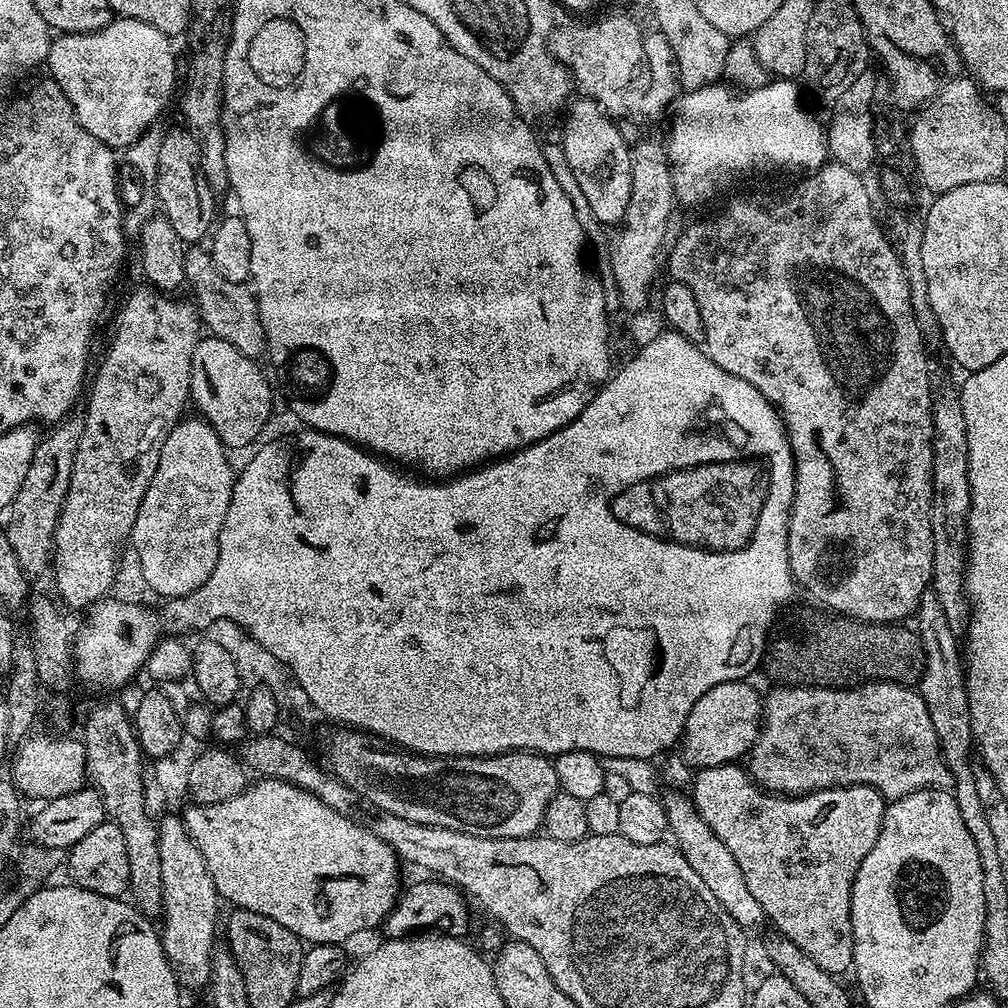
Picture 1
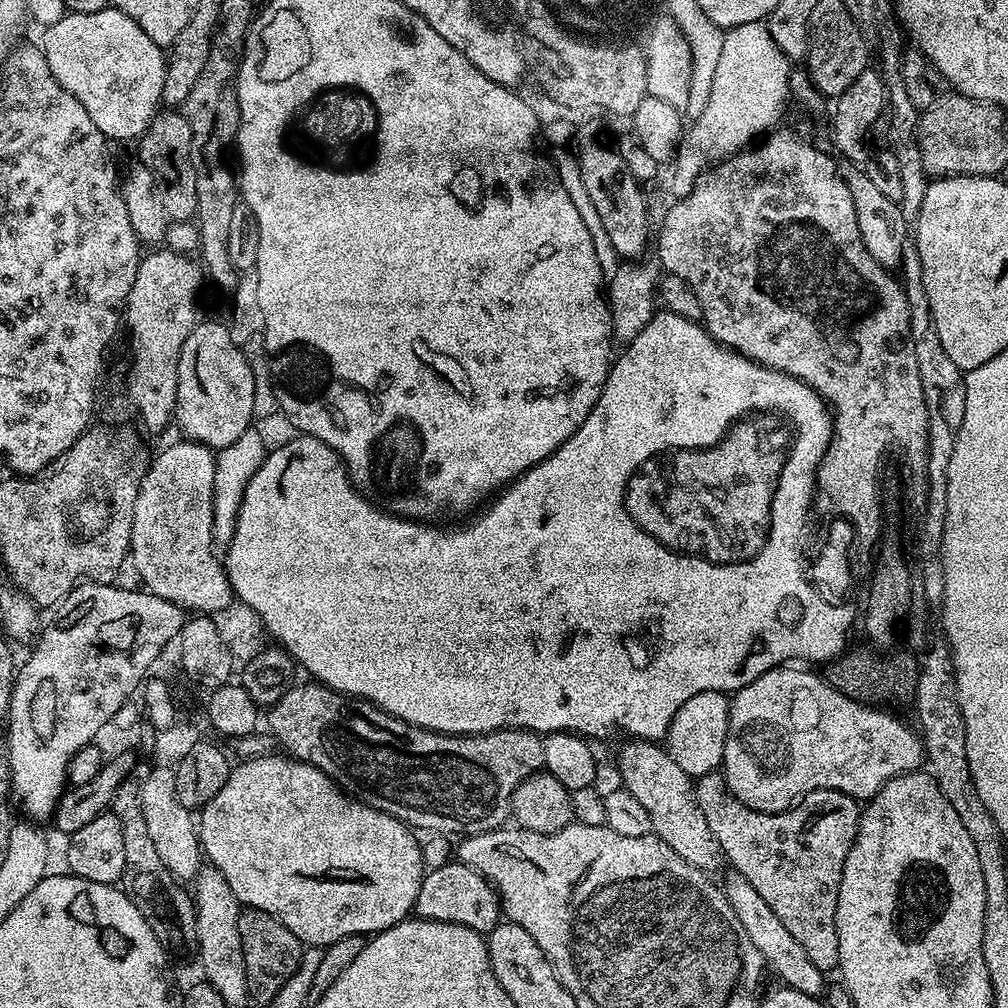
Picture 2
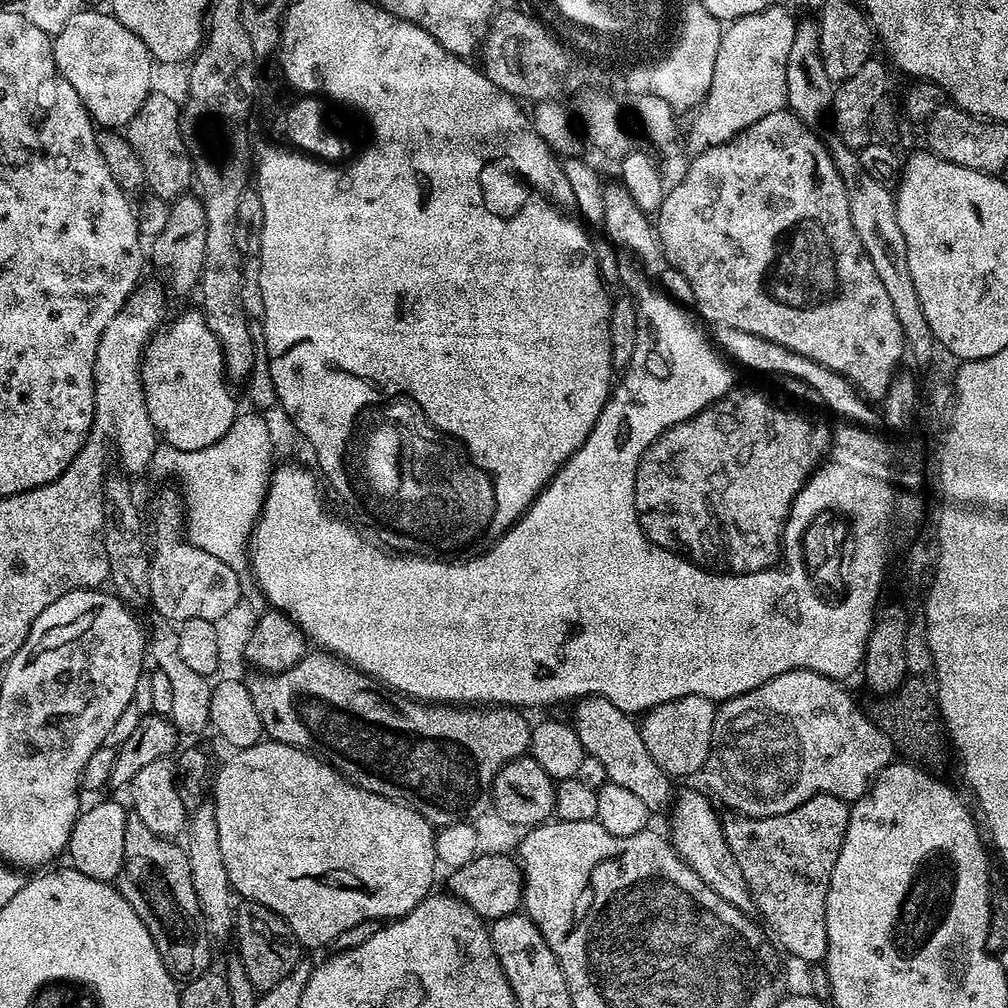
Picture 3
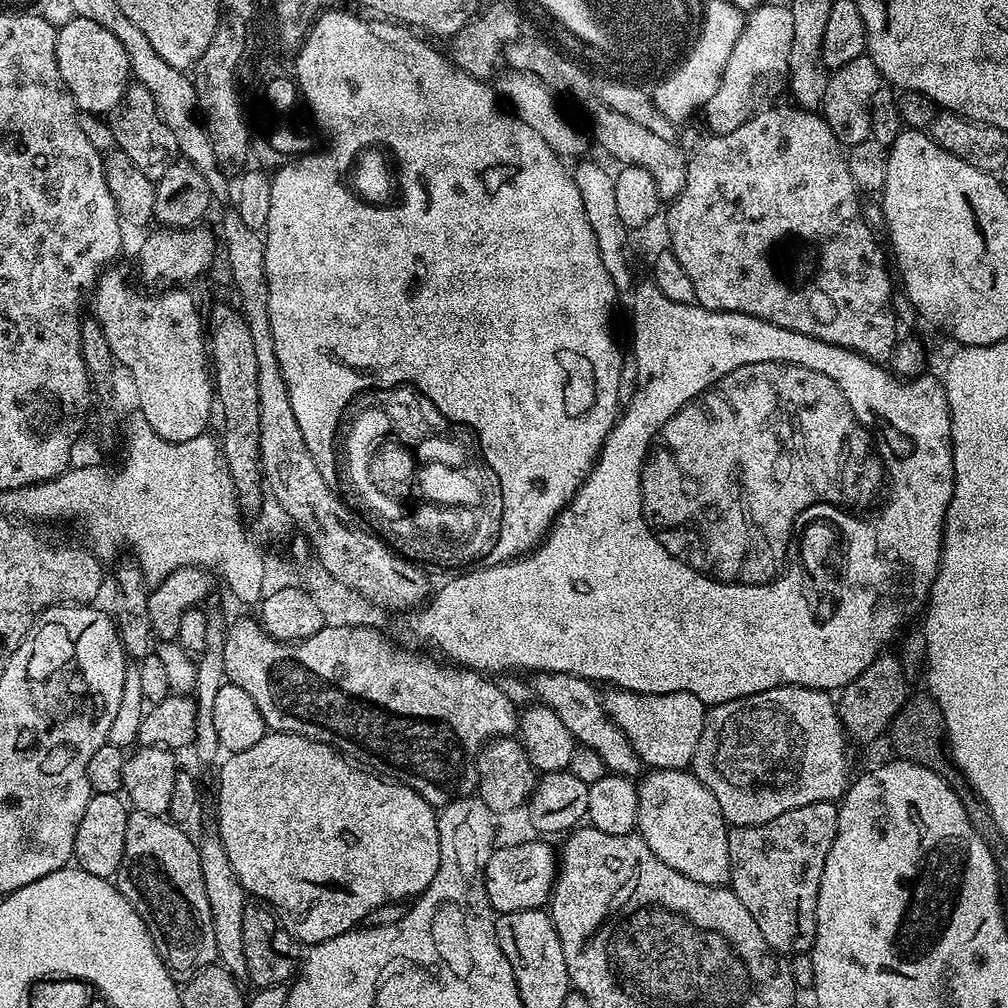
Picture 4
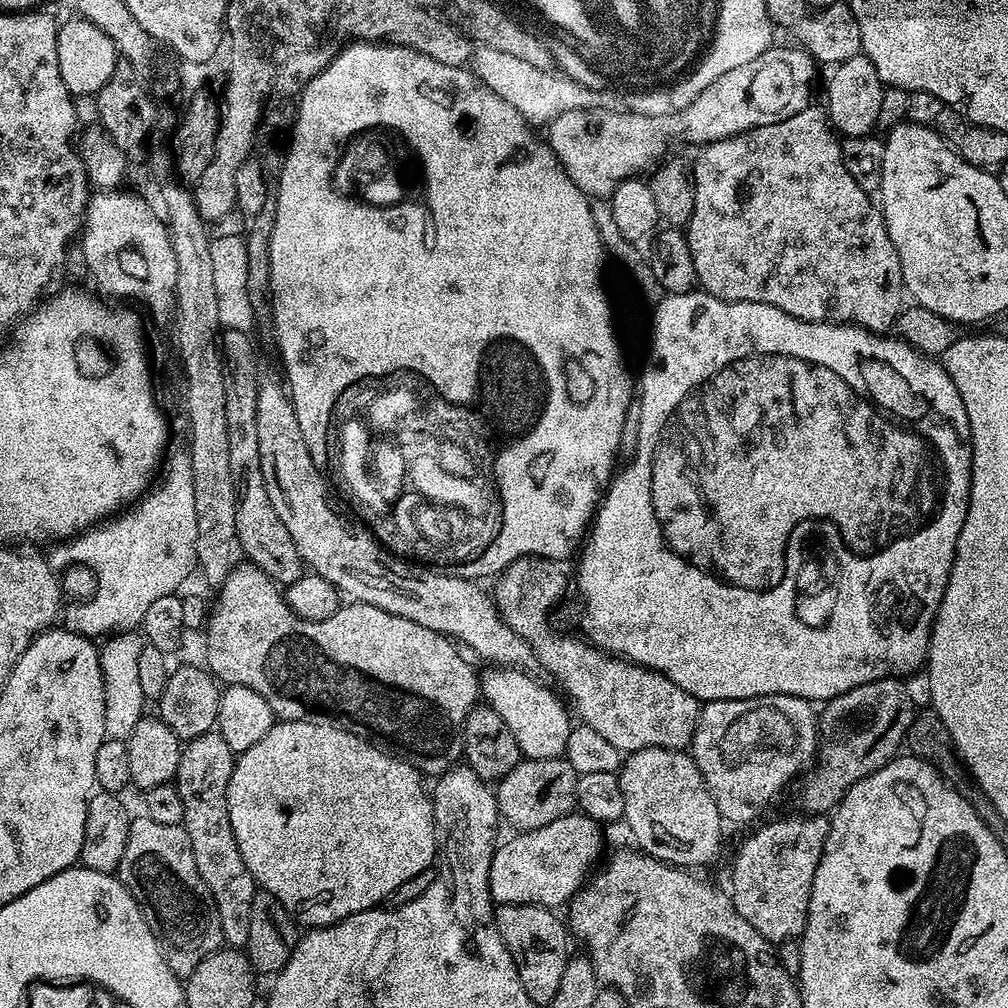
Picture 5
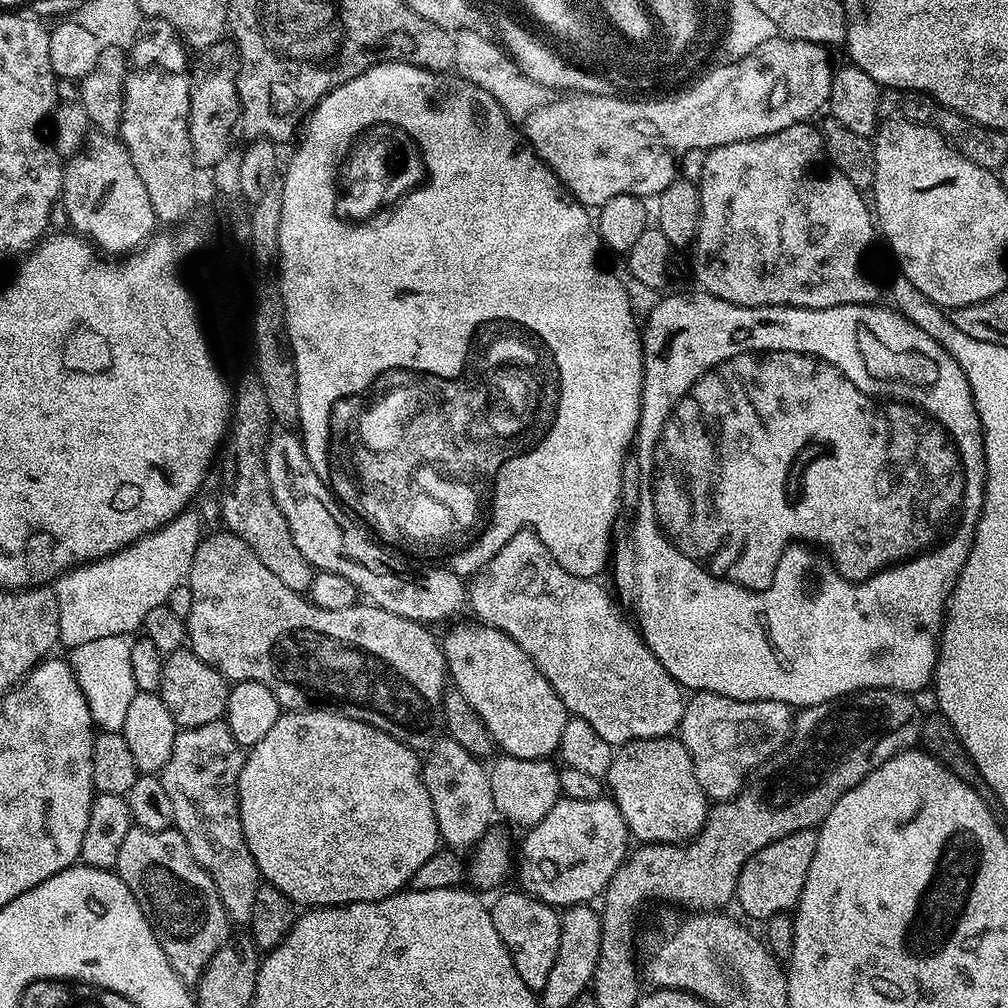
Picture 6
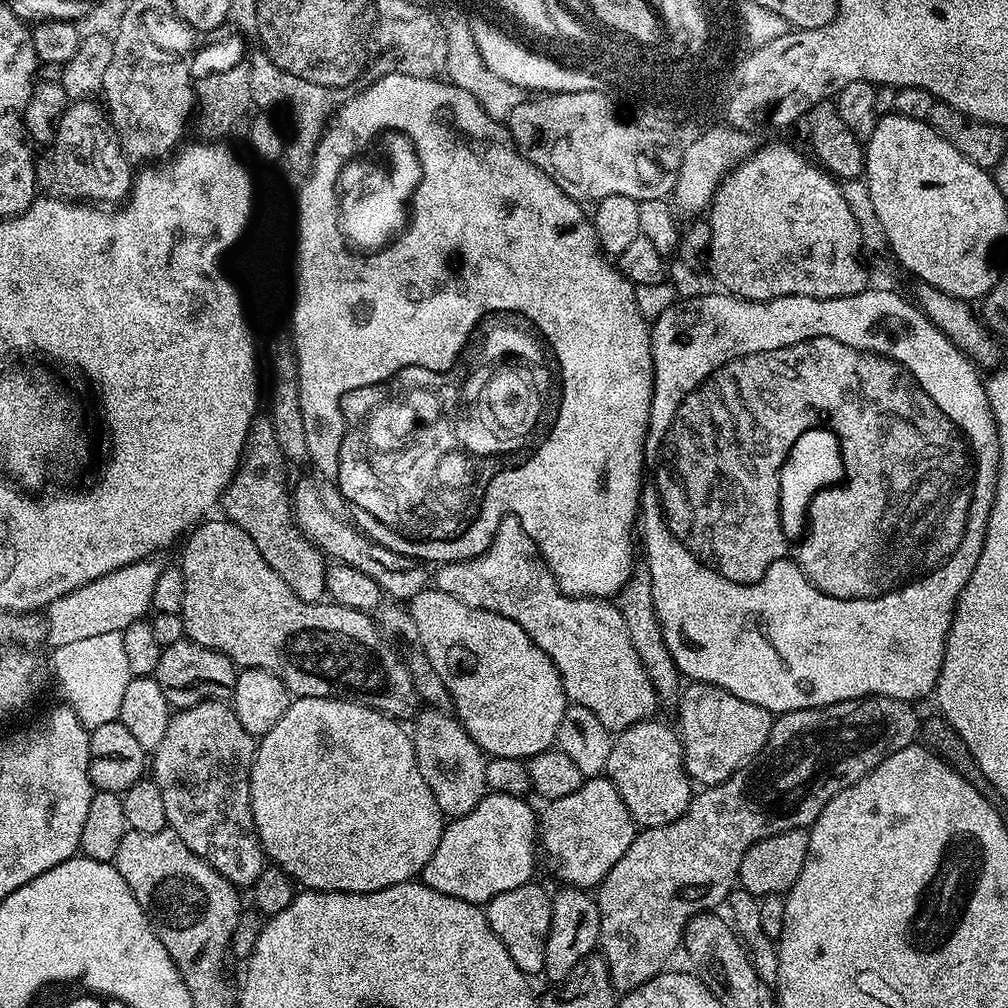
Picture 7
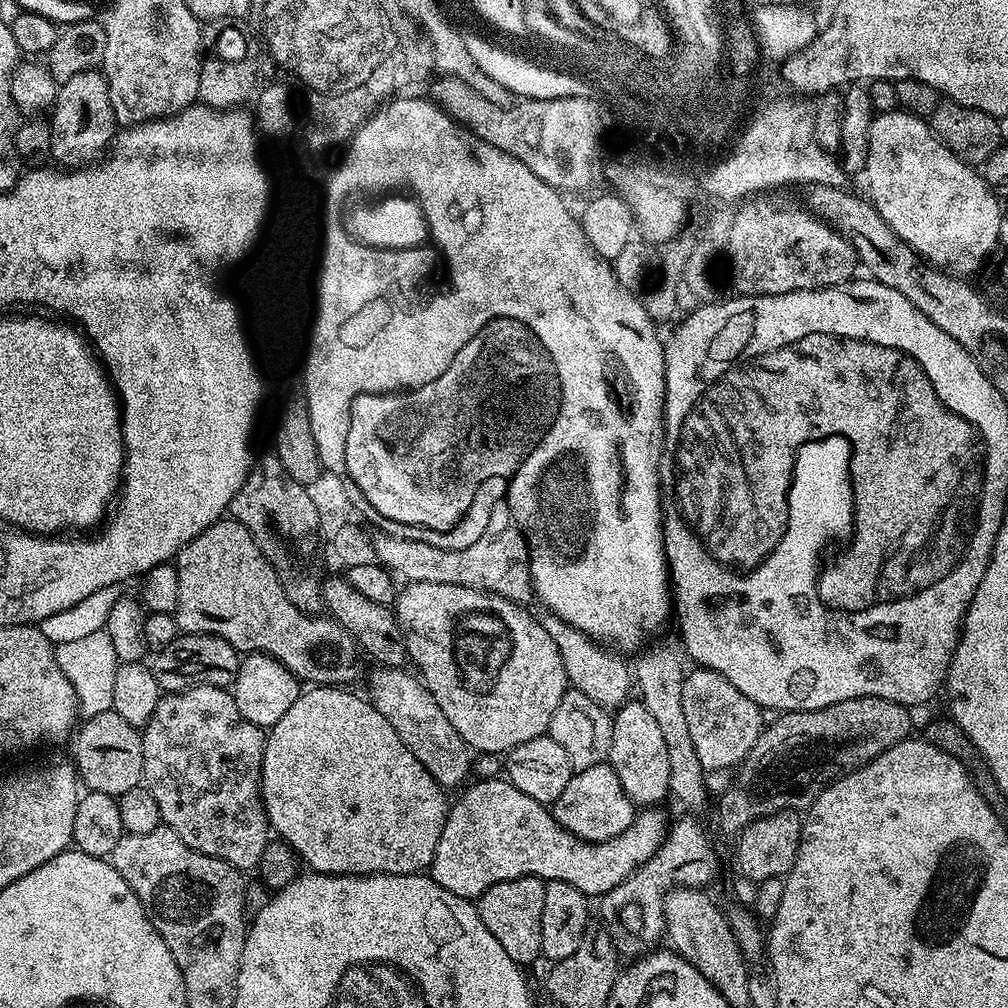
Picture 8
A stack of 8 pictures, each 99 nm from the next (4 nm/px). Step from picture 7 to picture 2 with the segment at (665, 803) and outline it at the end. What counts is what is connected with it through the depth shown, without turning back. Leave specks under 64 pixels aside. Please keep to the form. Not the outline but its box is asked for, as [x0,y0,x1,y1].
[722,871,825,997]

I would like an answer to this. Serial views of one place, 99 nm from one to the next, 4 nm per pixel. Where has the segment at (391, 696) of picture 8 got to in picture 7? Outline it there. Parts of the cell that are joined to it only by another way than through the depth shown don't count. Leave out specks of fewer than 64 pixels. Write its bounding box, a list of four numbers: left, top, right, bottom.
[411,710,489,817]

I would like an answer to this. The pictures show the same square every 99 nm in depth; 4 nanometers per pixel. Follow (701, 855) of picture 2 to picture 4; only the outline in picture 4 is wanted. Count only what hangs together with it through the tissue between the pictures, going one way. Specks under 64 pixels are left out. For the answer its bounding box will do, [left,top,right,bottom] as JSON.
[531,672,642,778]

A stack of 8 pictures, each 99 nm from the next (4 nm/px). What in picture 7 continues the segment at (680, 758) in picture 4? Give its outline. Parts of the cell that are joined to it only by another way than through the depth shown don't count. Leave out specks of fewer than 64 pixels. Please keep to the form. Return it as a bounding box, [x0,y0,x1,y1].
[434,520,658,734]

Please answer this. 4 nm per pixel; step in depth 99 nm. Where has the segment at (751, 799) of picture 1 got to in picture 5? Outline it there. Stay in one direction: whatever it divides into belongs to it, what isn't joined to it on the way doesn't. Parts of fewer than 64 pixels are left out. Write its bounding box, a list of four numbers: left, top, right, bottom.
[730,815,828,946]

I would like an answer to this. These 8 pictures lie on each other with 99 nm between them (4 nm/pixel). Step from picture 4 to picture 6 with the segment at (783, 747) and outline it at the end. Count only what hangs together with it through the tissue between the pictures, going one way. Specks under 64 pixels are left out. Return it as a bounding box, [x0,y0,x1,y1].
[678,692,793,801]

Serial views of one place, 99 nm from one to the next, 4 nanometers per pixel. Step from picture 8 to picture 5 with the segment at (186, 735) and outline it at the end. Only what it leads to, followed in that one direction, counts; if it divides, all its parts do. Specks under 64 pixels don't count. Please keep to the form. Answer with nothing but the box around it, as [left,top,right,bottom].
[174,730,258,950]

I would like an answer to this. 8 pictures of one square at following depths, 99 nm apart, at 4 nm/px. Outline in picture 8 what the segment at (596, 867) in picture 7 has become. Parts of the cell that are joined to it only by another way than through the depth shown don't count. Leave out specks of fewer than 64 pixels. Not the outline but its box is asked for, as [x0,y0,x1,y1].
[550,762,638,844]

